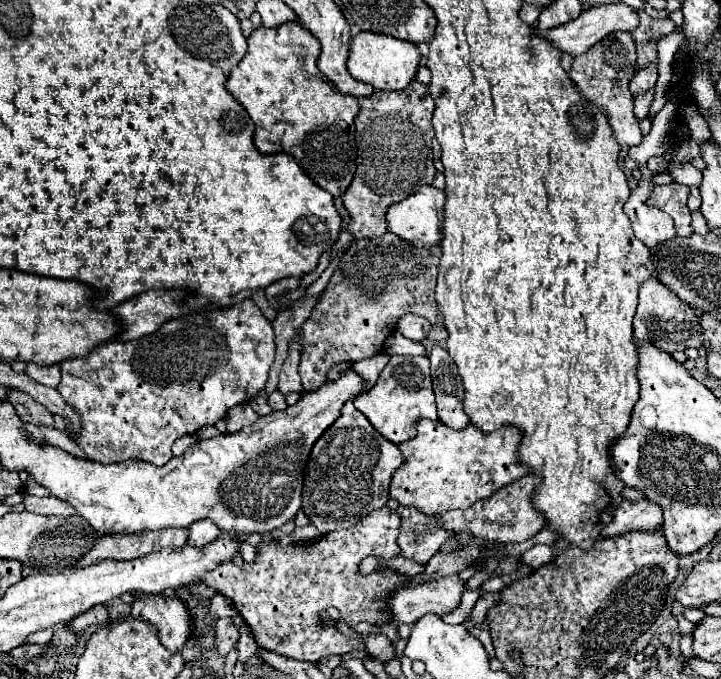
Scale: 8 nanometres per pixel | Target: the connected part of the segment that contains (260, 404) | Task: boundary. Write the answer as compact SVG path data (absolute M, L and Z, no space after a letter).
M264 391L261 392L262 394L256 396L256 398L252 398L249 404L252 406L255 412L258 412L260 416L266 416L273 412L273 410L267 404L267 394Z

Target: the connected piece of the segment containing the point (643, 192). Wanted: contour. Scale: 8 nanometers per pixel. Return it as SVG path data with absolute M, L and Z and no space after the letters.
M642 172L642 178L638 180L636 190L630 192L630 198L624 206L624 212L628 214L628 218L632 222L632 230L634 230L636 238L642 240L650 250L656 244L676 236L672 218L666 212L662 212L654 206L648 206L648 202L646 202L654 190L652 178L654 178L652 172Z

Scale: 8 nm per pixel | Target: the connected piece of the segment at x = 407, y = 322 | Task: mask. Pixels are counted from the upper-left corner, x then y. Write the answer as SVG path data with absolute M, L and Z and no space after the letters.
M404 314L396 326L396 330L400 334L404 334L406 338L410 338L414 342L424 342L428 338L430 328L432 328L432 324L426 318L416 316L416 314Z

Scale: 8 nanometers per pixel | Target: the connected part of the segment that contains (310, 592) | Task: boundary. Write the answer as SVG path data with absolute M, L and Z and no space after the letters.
M384 506L360 520L356 528L330 532L308 544L290 544L286 548L278 546L276 540L260 544L258 556L252 564L244 564L242 568L232 562L222 564L216 572L208 572L208 576L204 576L204 584L216 588L222 596L234 602L238 614L252 628L256 644L268 652L294 660L318 662L318 658L330 654L364 650L364 642L360 638L348 638L332 626L324 626L318 614L334 606L346 622L386 624L384 616L378 614L380 610L384 612L386 604L376 600L392 596L408 582L410 576L392 570L376 570L364 576L358 572L358 564L366 556L378 556L384 560L398 556L398 526L398 514Z

